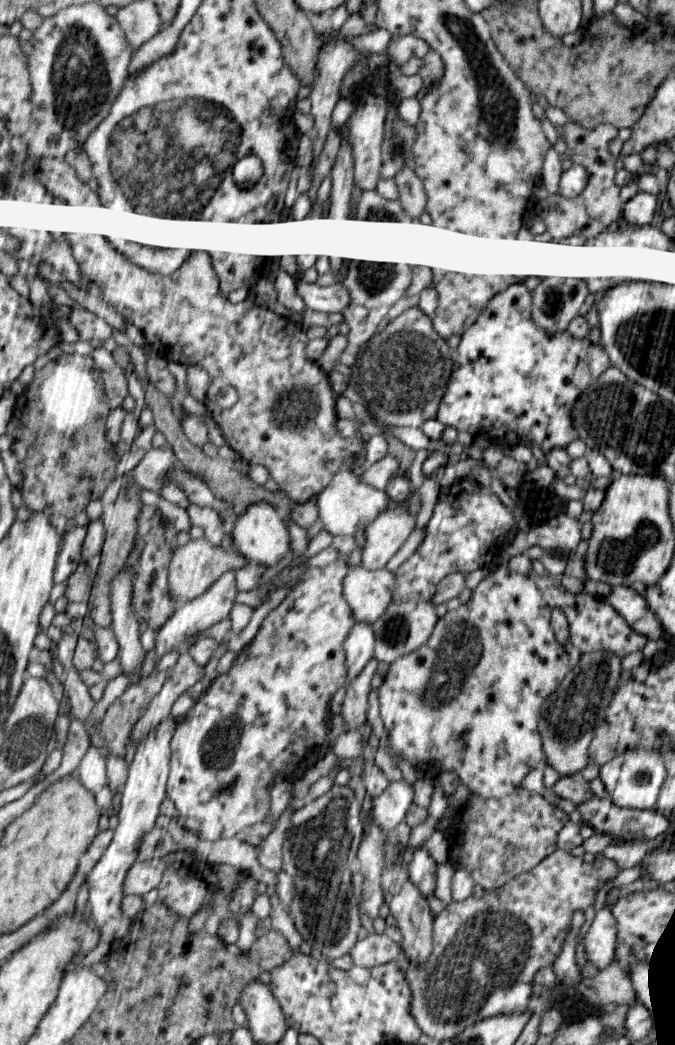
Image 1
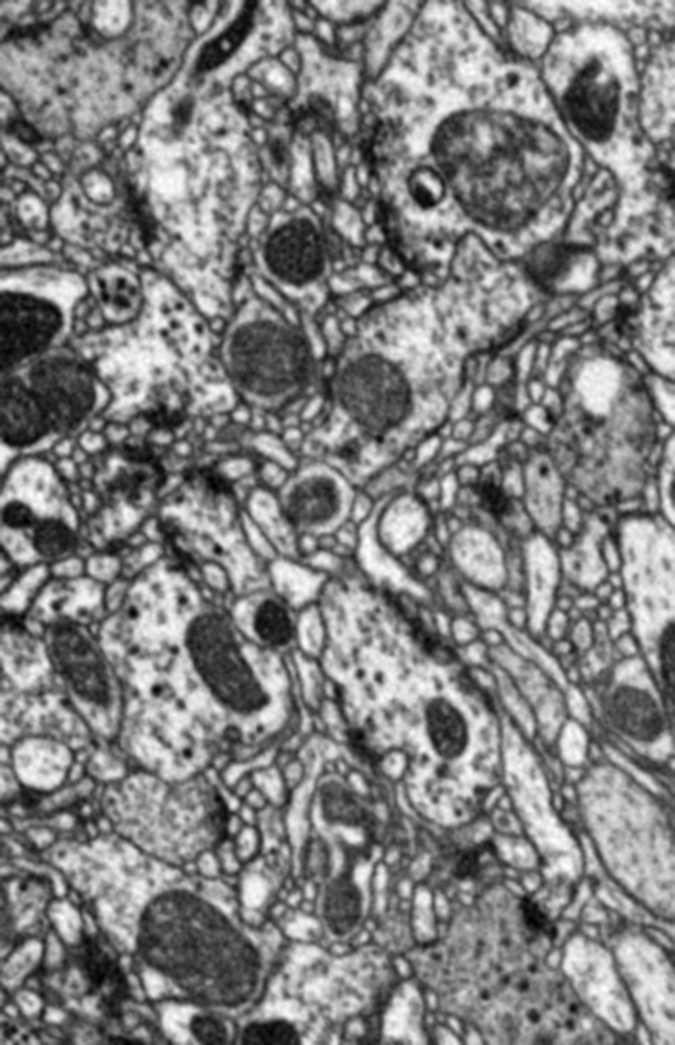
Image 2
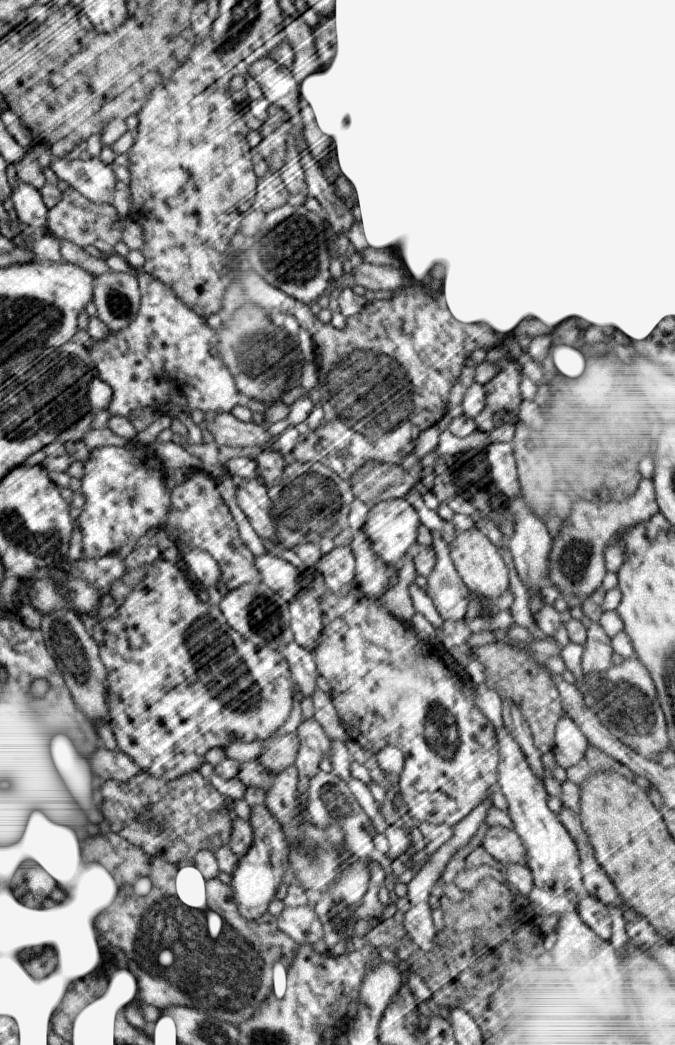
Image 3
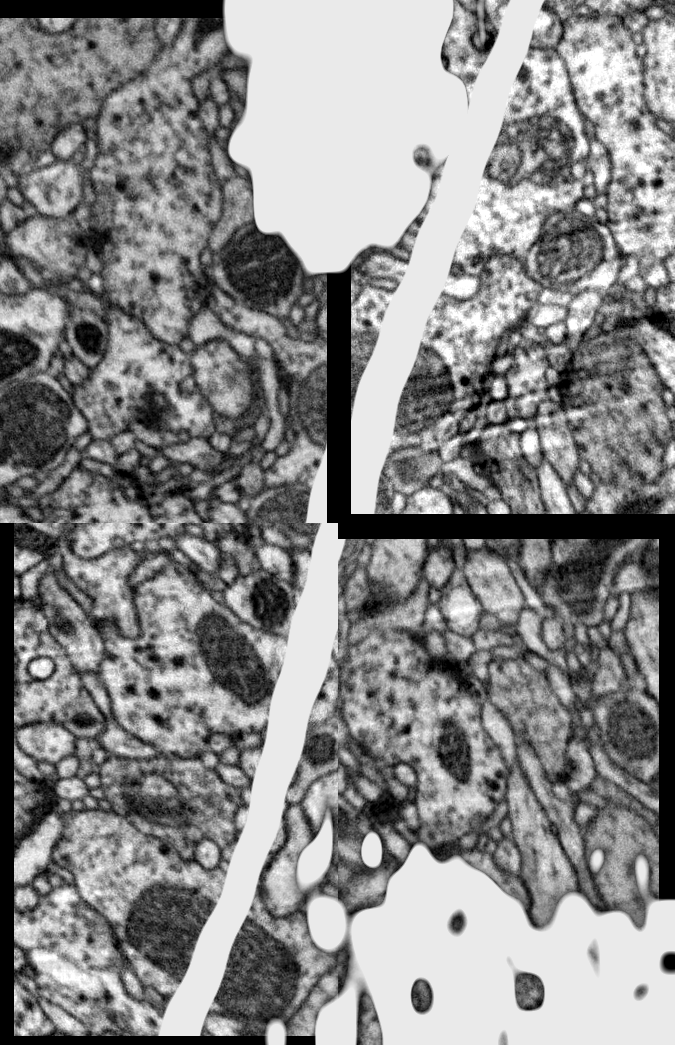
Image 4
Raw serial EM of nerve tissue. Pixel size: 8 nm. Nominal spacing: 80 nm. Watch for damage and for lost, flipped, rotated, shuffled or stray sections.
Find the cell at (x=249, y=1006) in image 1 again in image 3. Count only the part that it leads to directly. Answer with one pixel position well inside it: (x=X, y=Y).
(x=399, y=1029)

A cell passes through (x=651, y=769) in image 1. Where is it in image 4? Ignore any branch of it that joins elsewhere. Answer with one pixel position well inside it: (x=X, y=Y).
(x=46, y=742)

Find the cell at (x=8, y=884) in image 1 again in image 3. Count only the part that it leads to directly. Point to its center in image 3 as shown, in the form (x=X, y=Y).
(x=631, y=841)

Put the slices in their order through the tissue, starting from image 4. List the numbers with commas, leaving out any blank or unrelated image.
4, 3, 2, 1

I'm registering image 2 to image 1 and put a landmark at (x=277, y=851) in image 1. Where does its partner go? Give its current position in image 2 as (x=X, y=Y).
(x=396, y=838)

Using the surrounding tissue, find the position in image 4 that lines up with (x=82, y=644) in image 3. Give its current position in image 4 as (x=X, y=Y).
(x=87, y=630)

